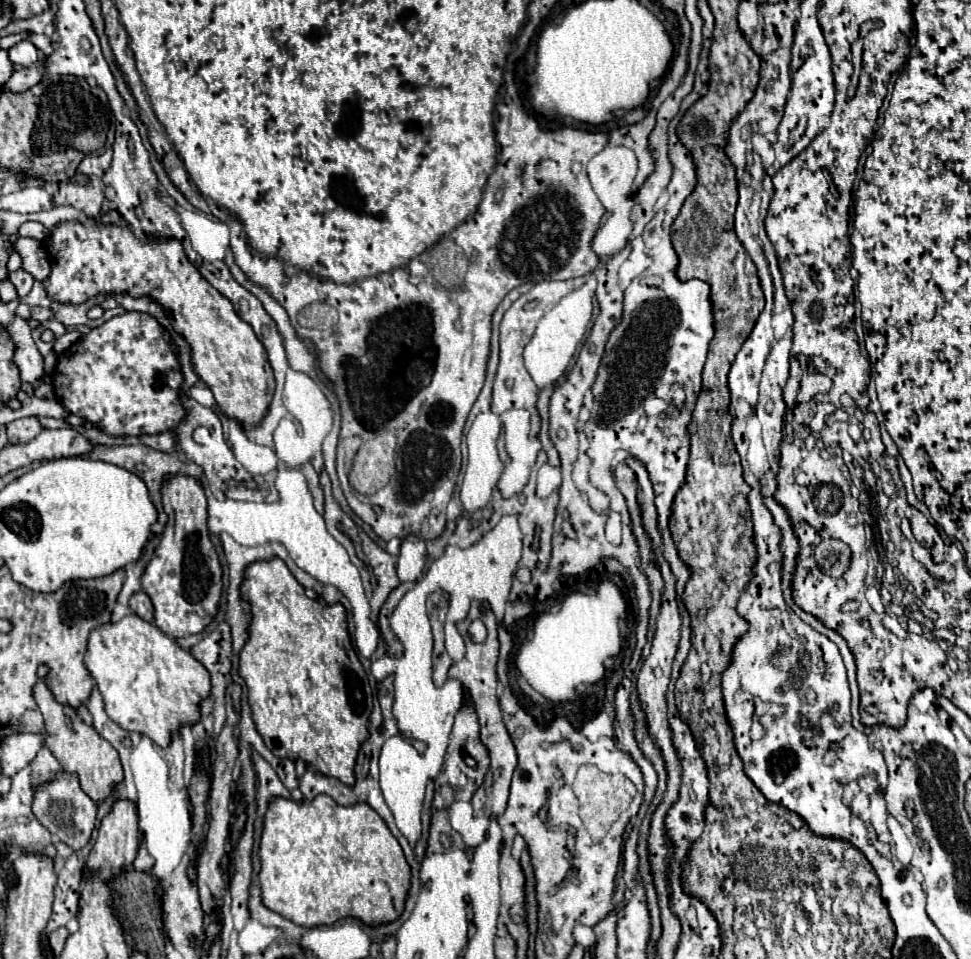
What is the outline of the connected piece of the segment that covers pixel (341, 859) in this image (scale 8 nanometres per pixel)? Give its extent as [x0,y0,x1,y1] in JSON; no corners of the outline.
[259,795,409,927]

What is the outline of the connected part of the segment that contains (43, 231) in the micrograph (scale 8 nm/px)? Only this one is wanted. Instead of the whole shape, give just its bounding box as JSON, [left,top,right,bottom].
[18,221,49,242]

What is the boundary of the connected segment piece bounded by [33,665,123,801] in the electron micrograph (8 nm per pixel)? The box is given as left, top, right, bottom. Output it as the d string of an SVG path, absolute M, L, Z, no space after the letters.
M39 665L37 675L39 675L39 681L33 687L33 697L35 697L35 701L43 713L43 719L45 719L45 731L43 731L45 733L45 741L43 741L45 747L55 755L55 759L61 763L63 771L79 775L81 789L93 801L101 801L101 799L109 797L113 785L117 785L123 779L119 753L93 727L85 725L73 707L63 705L55 699L55 695L47 687L49 669L45 665Z

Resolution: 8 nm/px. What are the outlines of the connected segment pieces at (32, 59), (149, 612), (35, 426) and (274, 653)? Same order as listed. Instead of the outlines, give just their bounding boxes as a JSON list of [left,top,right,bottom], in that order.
[[9,41,37,67],[129,591,153,621],[7,417,41,443],[239,557,373,785]]

